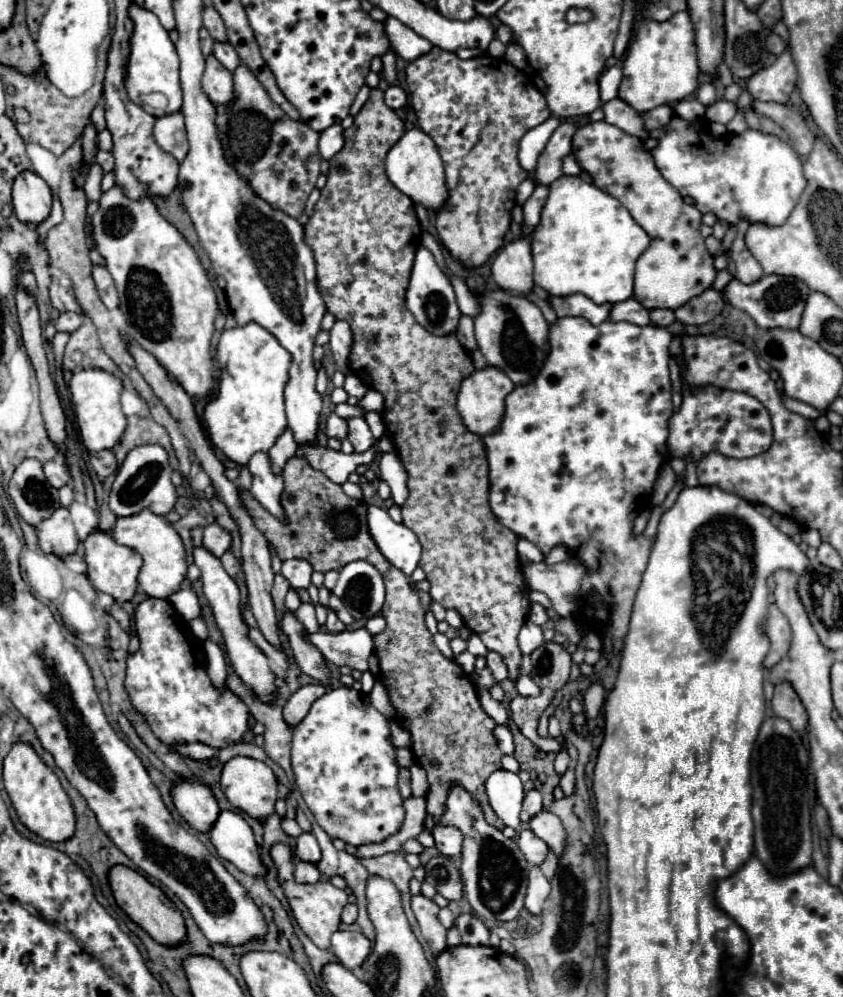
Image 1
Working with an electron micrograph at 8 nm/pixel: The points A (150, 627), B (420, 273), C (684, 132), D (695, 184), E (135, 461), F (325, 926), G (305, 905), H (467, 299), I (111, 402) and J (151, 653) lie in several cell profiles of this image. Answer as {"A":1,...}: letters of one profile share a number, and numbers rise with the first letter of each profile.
{"A":1,"B":2,"C":3,"D":3,"E":4,"F":5,"G":5,"H":6,"I":7,"J":1}

